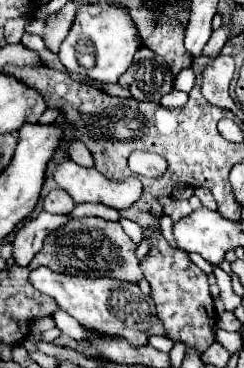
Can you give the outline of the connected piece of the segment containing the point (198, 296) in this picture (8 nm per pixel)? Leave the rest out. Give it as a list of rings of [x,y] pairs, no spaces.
[[[143,230],[143,236],[151,242],[151,250],[141,260],[141,270],[145,280],[151,284],[151,298],[155,300],[159,318],[165,322],[169,338],[173,342],[185,342],[187,348],[199,348],[199,352],[205,352],[213,344],[213,326],[217,320],[213,298],[209,294],[207,274],[189,260],[187,252],[173,250],[163,234]]]

